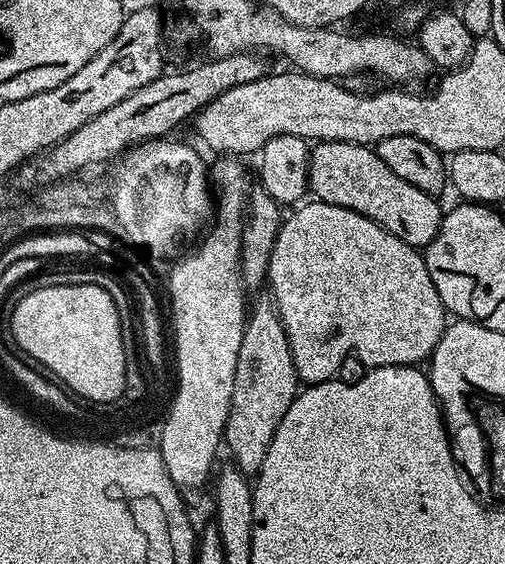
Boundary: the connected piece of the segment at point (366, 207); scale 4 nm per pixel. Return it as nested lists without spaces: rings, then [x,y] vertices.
[[[318,141],[312,146],[309,154],[308,192],[318,201],[326,201],[335,207],[347,207],[391,231],[403,243],[414,247],[424,247],[435,239],[441,226],[443,208],[436,196],[419,191],[419,187],[411,187],[407,179],[399,179],[383,159],[379,159],[376,148],[367,145],[356,145],[350,141]]]

